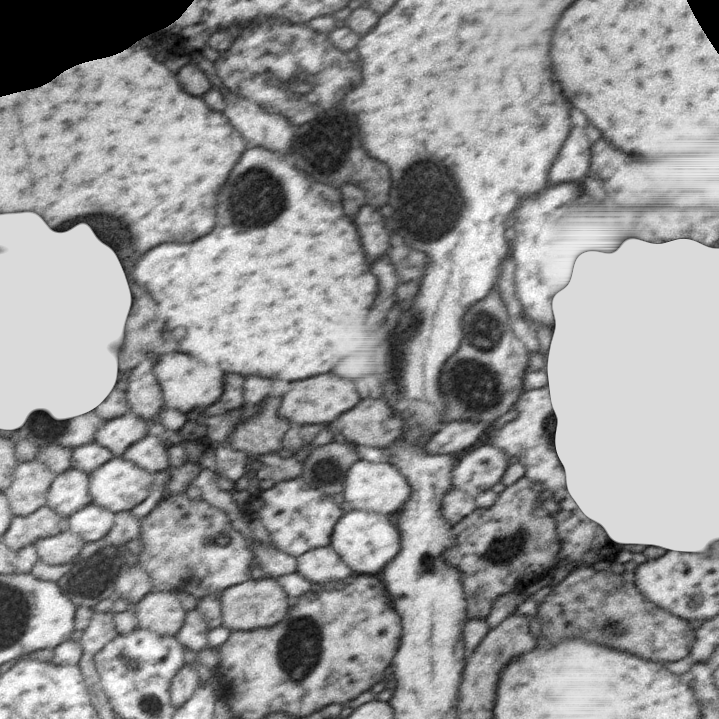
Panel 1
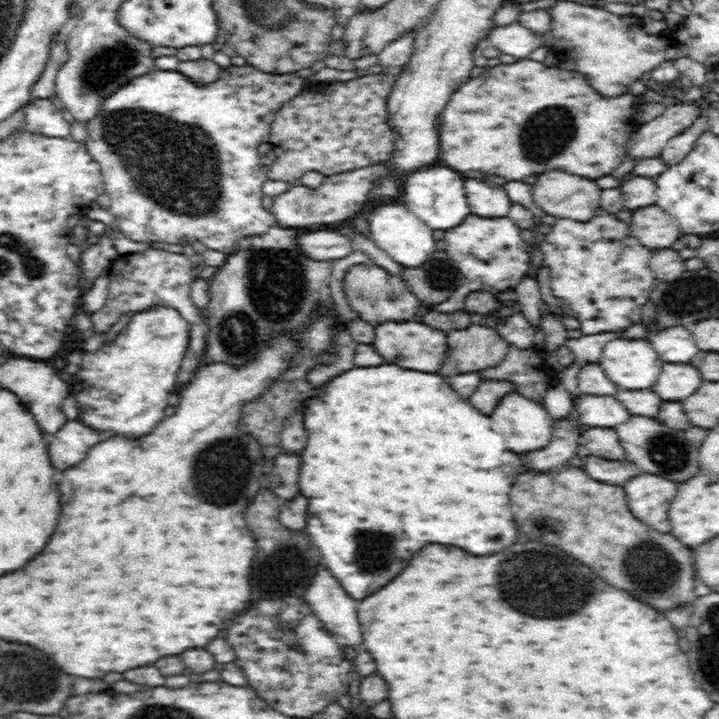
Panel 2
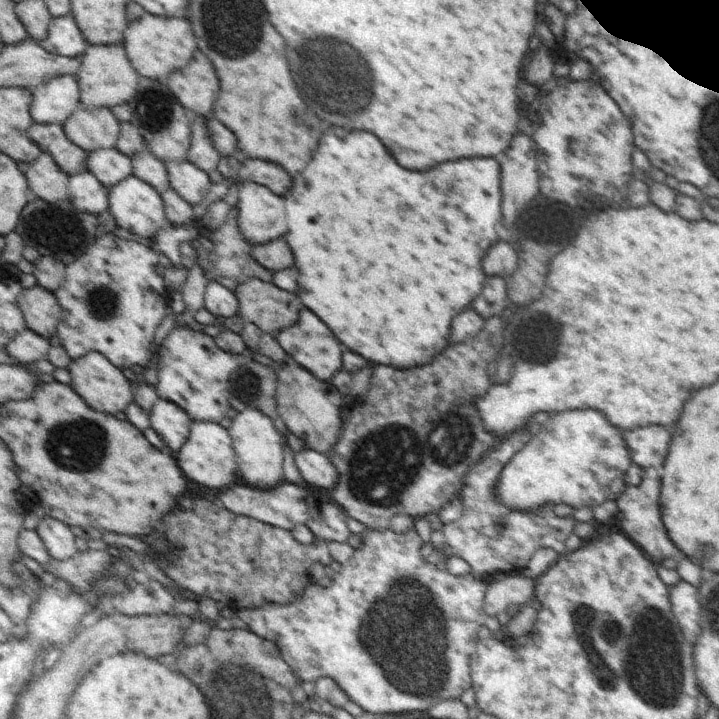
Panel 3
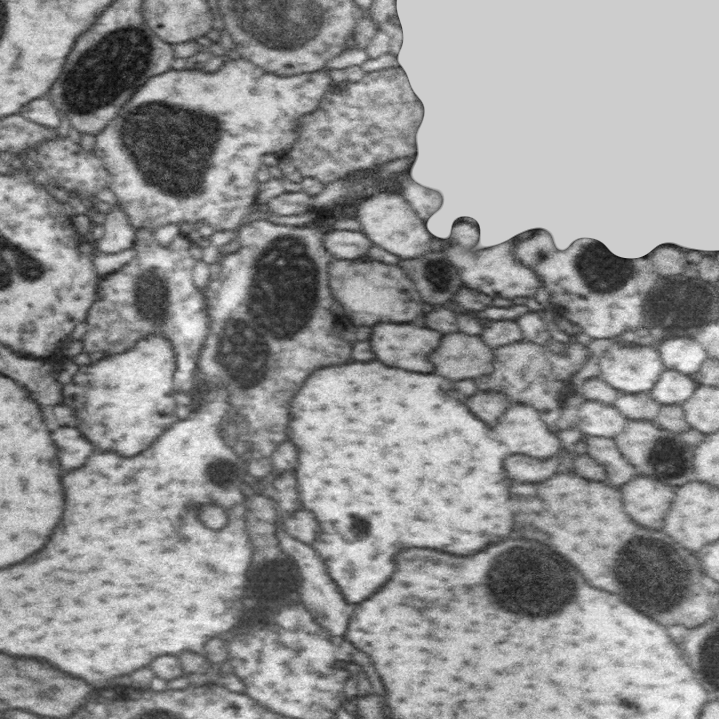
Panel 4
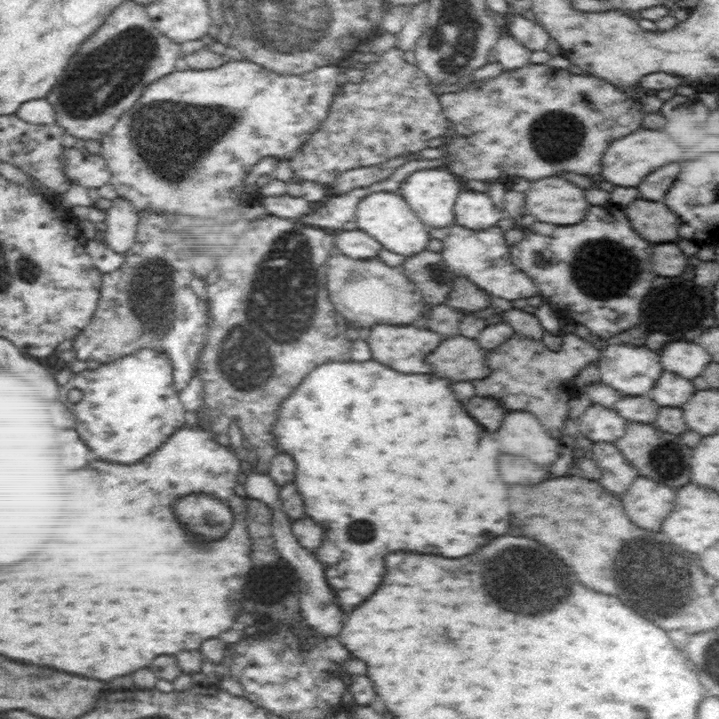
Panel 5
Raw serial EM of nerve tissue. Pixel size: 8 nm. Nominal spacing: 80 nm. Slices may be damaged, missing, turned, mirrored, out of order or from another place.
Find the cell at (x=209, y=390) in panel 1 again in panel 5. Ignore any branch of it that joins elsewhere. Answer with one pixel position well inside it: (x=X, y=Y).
(x=521, y=434)

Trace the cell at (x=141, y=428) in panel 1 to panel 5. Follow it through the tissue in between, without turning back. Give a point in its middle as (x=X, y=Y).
(x=597, y=424)

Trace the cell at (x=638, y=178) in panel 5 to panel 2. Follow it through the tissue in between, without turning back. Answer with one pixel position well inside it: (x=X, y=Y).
(x=648, y=142)

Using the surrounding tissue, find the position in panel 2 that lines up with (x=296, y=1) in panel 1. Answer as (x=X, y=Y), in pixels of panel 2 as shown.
(x=248, y=706)

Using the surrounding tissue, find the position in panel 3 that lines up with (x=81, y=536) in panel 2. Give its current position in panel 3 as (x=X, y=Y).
(x=689, y=365)

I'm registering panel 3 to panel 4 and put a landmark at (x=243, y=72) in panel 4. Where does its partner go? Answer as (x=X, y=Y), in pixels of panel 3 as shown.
(x=299, y=664)

